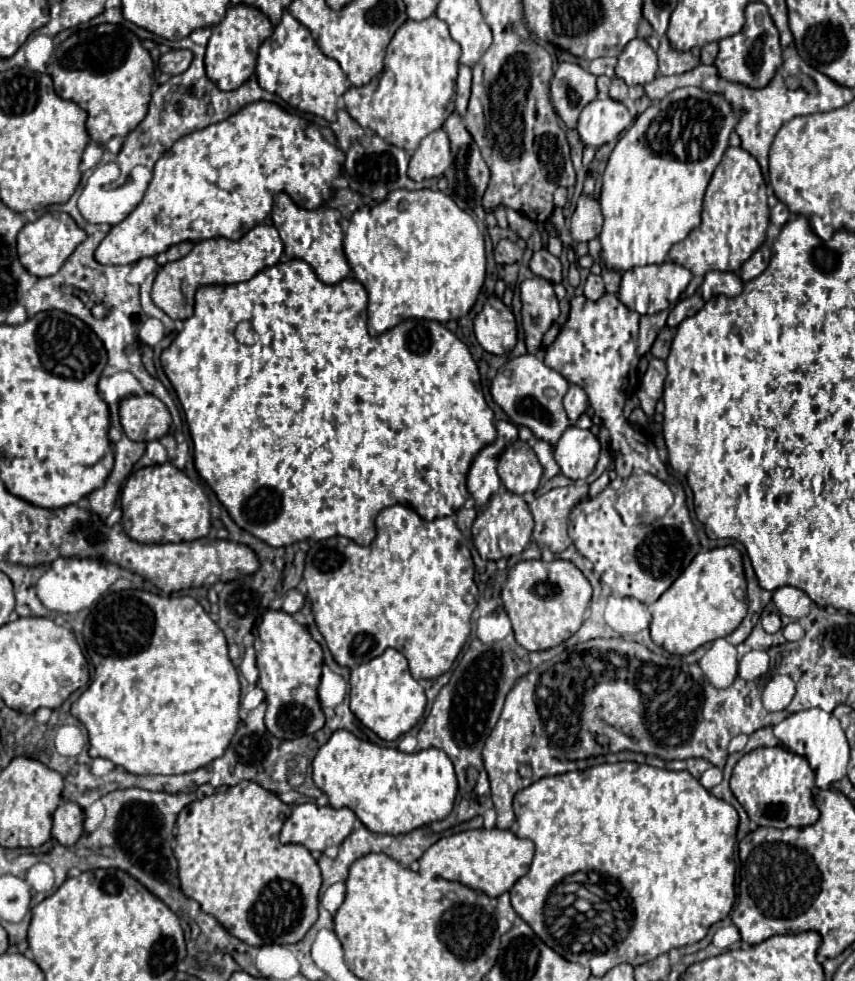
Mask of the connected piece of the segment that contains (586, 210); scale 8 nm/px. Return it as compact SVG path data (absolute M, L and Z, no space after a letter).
M581 195L571 217L571 235L575 241L591 241L601 233L603 211L593 195Z

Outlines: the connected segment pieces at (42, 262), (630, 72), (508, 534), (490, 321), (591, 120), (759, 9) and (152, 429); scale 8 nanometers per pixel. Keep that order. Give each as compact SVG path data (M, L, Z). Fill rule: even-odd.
M61 211L55 213L45 213L43 217L39 217L33 223L27 223L19 235L17 235L17 255L21 265L33 275L33 277L49 277L55 275L63 263L67 261L67 257L75 251L75 247L79 243L85 241L85 231L79 229L75 225L75 221Z
M633 39L629 47L619 55L615 75L623 79L629 87L647 85L655 79L657 73L657 55L647 45L645 39Z
M511 491L505 493L495 493L487 507L477 515L475 523L473 523L473 541L475 547L481 555L481 559L509 559L511 555L521 553L529 541L531 541L531 533L533 533L533 515L527 507L527 503L523 501L521 495L515 495Z
M495 295L489 297L483 311L475 317L475 337L479 345L493 355L505 355L517 343L515 317Z
M613 99L591 101L579 117L577 133L583 145L599 149L605 143L617 141L617 137L631 125L627 107Z
M759 1L749 3L745 27L737 35L731 35L731 37L725 37L719 41L719 53L715 59L715 67L717 67L719 77L725 81L731 81L731 83L761 89L773 81L781 63L783 63L783 59L781 59L779 31L771 19L767 7Z
M131 395L121 401L119 417L131 441L155 441L169 431L171 415L155 395Z

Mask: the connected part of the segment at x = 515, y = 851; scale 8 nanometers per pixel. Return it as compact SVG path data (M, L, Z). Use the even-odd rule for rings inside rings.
M503 829L463 831L451 837L443 837L435 845L431 845L419 859L421 865L419 873L433 873L435 877L457 881L489 897L499 897L501 893L509 891L515 885L515 881L529 871L533 853L535 853L533 841L519 839L511 831L503 831Z

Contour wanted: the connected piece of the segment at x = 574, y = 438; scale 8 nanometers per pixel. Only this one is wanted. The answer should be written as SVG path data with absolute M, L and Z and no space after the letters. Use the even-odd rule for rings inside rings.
M571 425L555 447L555 459L565 477L587 479L599 459L599 441L589 429Z

